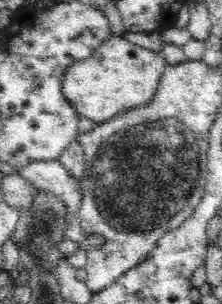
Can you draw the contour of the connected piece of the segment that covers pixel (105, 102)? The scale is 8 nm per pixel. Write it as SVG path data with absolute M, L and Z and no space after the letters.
M123 36L106 39L92 55L71 64L61 82L63 95L78 115L94 122L112 120L119 113L142 108L153 96L163 75L166 59L161 54L134 45Z

